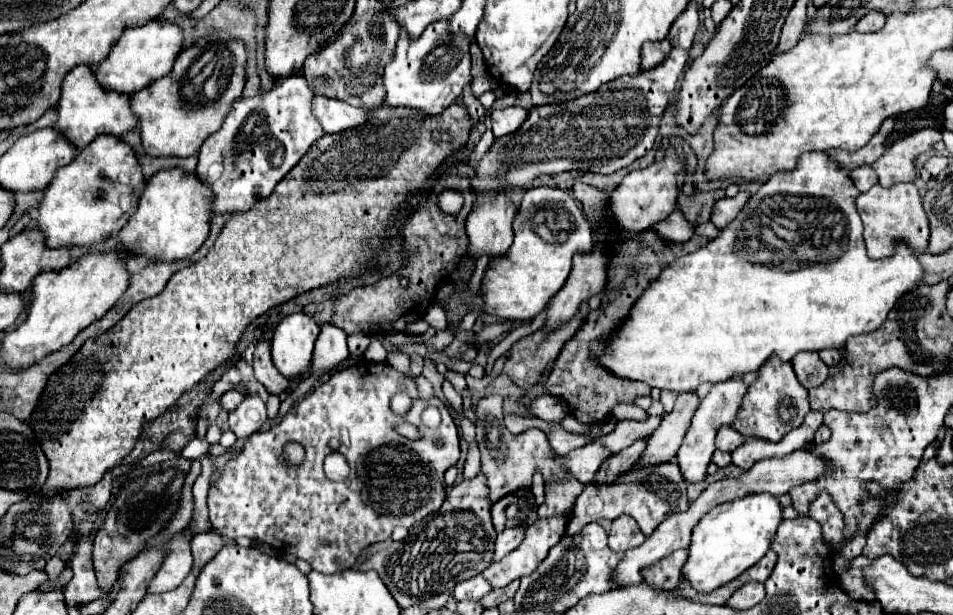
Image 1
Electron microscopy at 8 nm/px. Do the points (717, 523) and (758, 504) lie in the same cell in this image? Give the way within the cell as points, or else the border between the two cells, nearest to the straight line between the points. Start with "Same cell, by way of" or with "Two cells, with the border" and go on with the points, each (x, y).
Same cell, by way of (740, 518)

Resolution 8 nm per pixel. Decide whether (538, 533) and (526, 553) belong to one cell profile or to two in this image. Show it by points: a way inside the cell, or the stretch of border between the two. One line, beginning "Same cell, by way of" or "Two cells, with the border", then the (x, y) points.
Same cell, by way of (532, 543)

